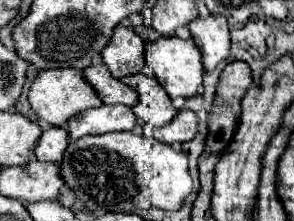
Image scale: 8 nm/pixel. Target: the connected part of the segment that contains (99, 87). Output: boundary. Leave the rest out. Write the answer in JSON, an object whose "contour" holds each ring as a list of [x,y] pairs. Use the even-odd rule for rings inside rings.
{"contour":[[[96,63],[88,69],[84,69],[84,77],[96,89],[98,97],[106,105],[118,105],[120,103],[120,105],[134,107],[138,101],[136,91],[130,89],[128,85],[124,85],[122,81],[114,79],[104,63]]]}

